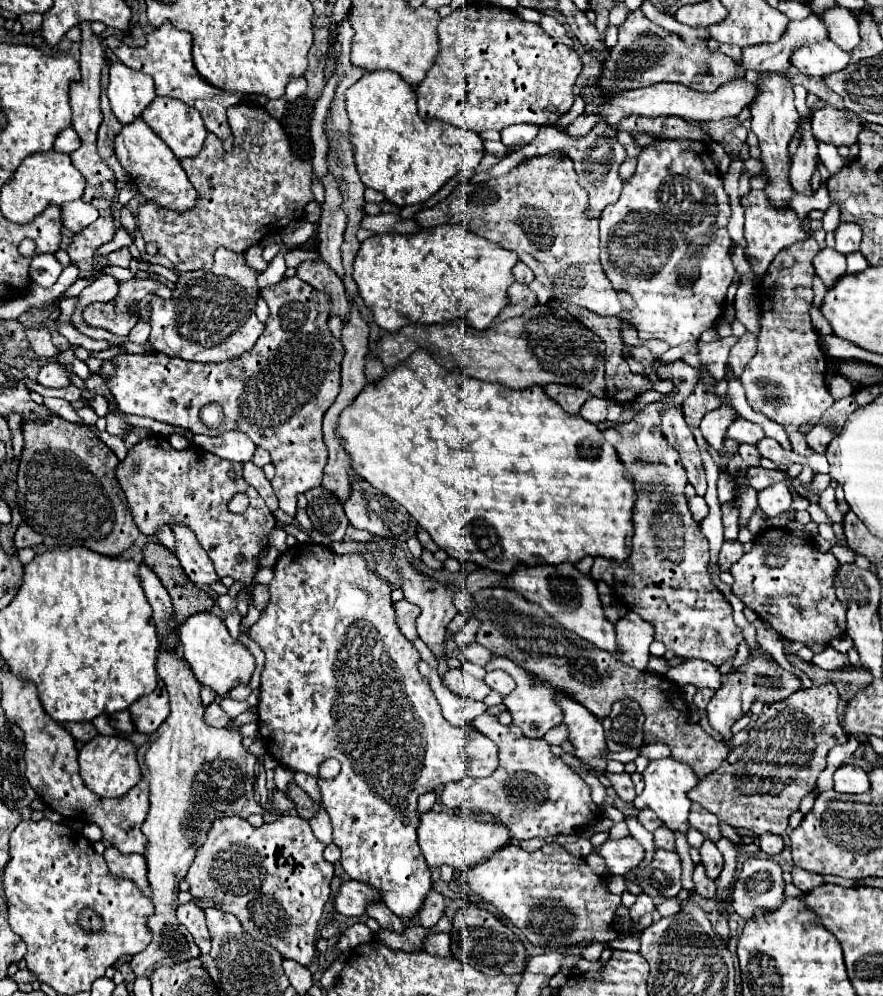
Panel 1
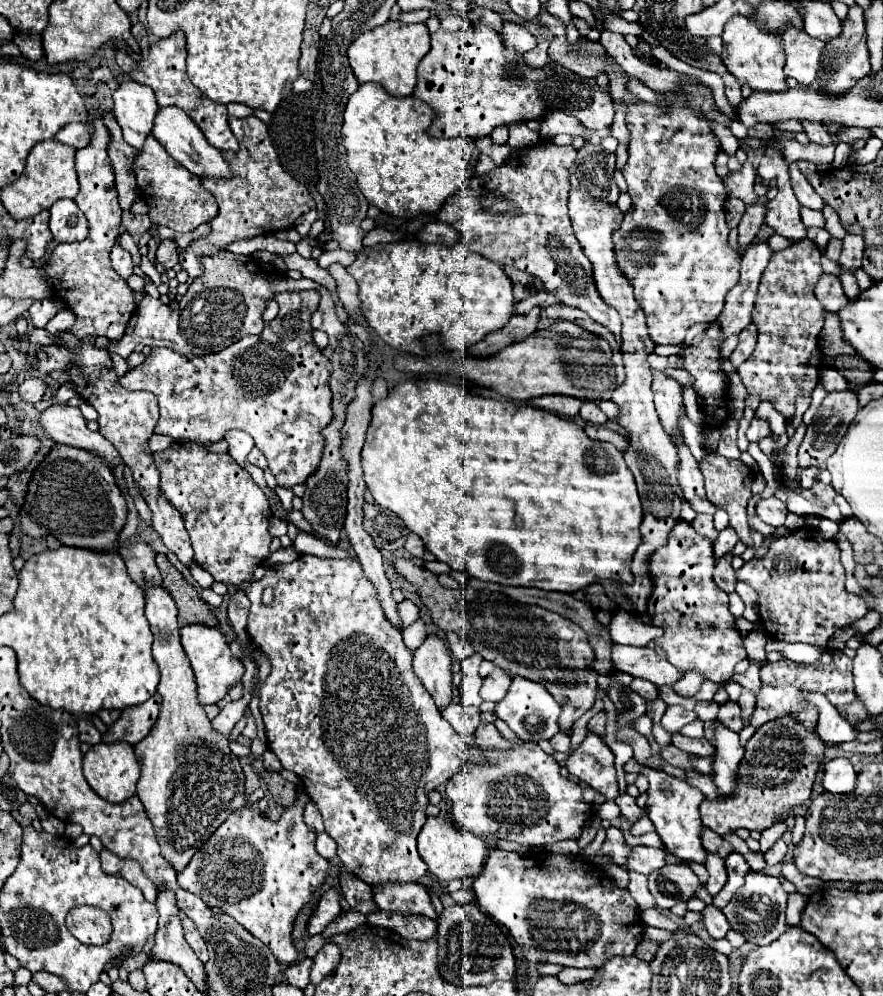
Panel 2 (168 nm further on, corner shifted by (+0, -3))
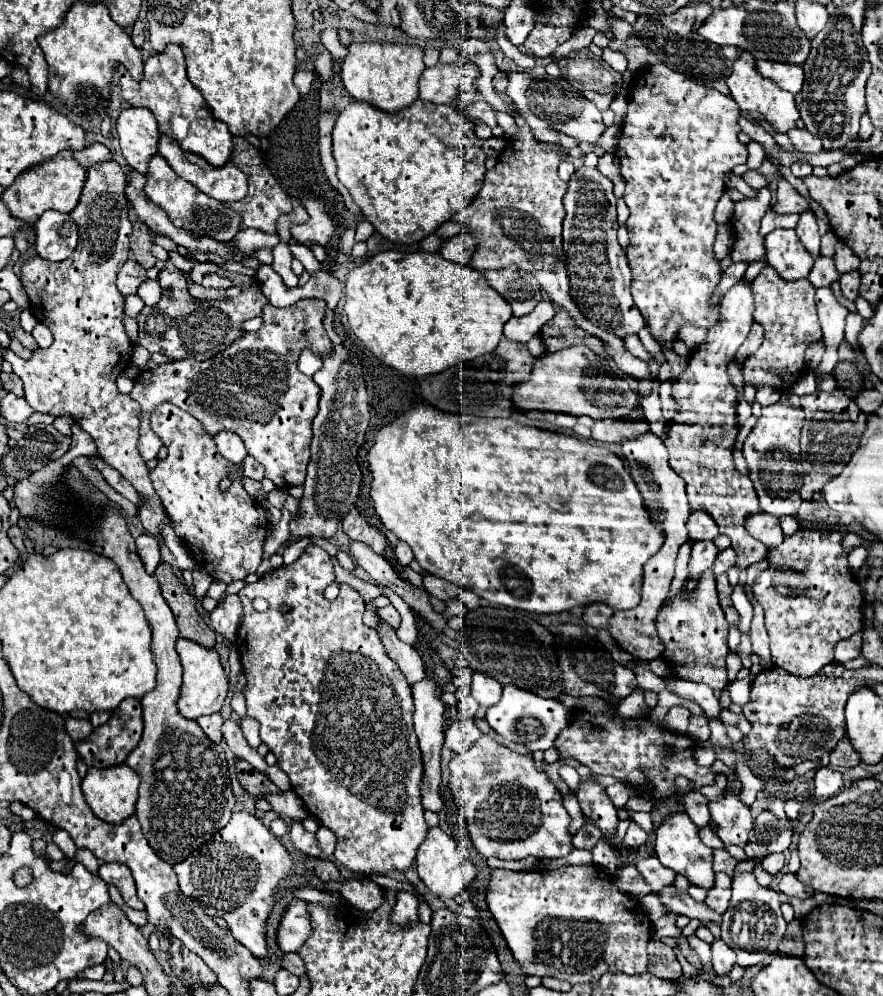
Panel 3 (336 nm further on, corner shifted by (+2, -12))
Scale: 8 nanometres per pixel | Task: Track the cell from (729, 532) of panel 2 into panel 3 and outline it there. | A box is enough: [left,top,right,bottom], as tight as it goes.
[713,547,735,575]

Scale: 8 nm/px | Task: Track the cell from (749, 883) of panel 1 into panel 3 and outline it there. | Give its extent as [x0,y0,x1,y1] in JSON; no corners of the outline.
[721,873,787,965]

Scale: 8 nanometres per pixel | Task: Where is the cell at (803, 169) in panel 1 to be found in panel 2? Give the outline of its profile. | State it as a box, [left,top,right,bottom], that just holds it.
[789,162,825,210]

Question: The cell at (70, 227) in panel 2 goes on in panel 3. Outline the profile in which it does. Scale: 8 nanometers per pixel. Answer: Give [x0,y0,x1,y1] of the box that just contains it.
[35,211,79,261]

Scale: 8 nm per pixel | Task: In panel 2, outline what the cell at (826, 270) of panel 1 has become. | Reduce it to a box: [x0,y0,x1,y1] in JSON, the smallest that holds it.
[815,276,847,314]

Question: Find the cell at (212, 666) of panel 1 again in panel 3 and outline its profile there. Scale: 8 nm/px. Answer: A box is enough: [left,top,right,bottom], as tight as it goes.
[177,639,229,719]

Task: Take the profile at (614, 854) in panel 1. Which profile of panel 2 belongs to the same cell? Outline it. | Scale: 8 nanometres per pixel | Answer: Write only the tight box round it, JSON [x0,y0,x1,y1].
[629,846,665,874]

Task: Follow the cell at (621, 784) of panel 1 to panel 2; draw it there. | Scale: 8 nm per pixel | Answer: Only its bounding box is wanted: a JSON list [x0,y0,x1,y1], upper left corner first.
[615,794,641,824]

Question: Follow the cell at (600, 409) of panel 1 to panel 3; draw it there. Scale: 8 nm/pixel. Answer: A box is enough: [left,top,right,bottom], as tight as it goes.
[593,418,648,443]

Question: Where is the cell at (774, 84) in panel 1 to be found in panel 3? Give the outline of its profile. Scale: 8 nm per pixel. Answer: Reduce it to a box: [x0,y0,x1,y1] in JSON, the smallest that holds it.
[765,229,813,281]

